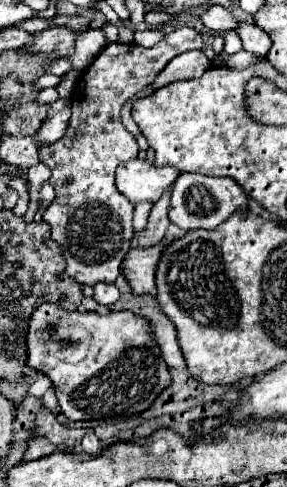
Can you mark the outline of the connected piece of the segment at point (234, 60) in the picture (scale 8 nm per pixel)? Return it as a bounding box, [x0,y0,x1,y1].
[223,50,261,68]

